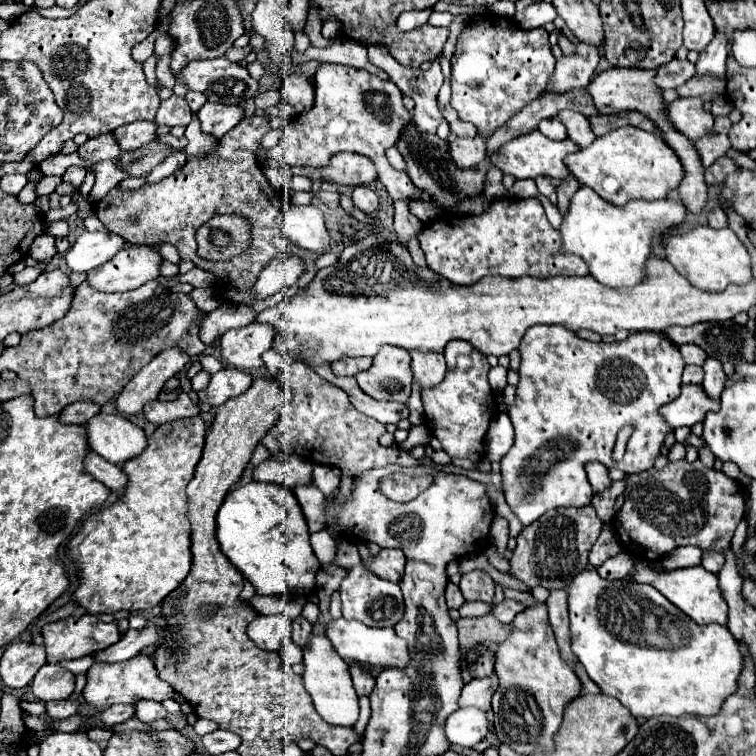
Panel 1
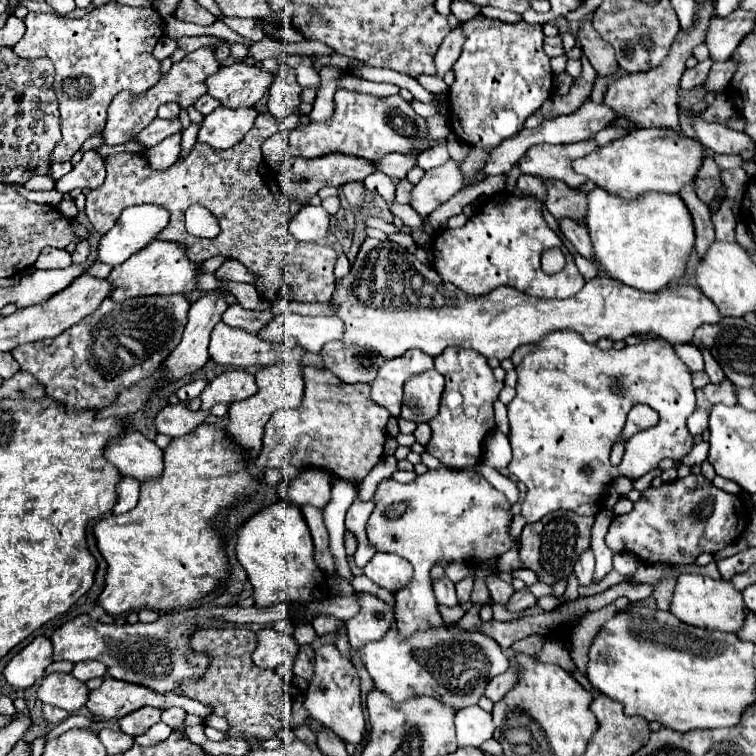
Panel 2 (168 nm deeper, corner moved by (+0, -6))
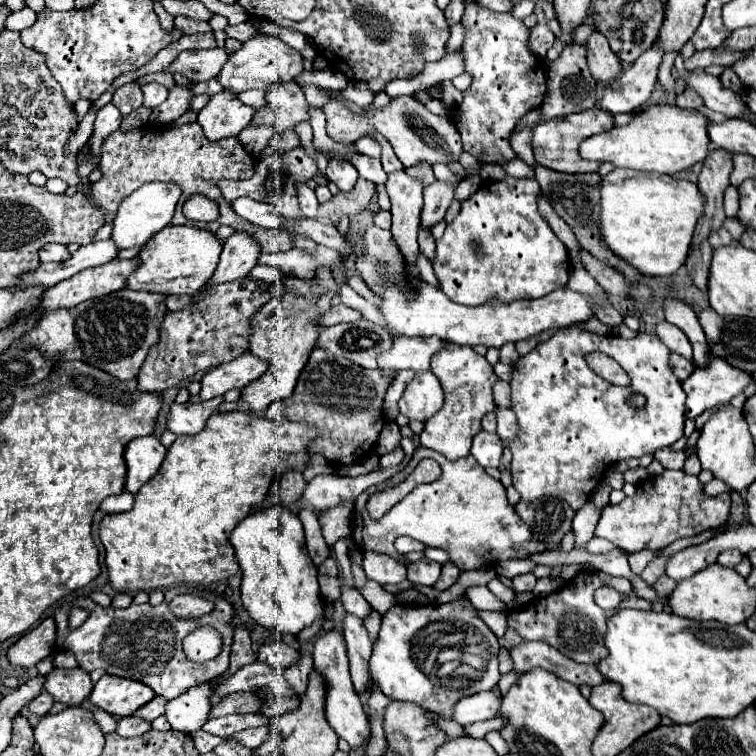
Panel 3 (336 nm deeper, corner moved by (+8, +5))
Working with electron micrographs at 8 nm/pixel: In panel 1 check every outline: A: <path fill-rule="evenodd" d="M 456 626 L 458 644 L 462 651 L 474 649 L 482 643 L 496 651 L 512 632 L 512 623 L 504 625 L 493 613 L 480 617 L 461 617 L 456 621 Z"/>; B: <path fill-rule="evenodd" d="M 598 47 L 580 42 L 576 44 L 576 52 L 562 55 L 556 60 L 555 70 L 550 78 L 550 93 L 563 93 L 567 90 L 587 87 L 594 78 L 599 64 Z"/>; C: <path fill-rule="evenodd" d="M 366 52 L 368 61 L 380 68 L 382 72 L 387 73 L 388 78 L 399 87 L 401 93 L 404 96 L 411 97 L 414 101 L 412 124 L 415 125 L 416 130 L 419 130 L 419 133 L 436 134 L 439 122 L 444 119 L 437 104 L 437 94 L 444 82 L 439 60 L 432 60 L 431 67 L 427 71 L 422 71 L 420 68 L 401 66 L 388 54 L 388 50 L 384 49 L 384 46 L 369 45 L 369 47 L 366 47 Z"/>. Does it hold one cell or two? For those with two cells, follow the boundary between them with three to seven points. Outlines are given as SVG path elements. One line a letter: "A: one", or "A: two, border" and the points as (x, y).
A: one
B: one
C: one

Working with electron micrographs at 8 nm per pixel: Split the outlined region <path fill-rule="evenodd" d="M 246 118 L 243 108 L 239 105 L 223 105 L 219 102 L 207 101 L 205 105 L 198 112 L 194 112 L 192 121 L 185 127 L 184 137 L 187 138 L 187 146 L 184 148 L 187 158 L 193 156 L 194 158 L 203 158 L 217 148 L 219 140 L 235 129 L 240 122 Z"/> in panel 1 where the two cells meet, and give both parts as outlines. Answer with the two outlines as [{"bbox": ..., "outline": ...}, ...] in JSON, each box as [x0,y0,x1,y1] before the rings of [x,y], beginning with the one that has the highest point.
[{"bbox":[196,101,246,140],"outline":[[[207,101],[196,113],[201,122],[201,131],[217,140],[235,129],[235,126],[246,118],[243,108],[239,105],[223,105],[210,101]]]},{"bbox":[184,112,219,158],"outline":[[[196,112],[193,113],[192,121],[185,127],[184,137],[187,138],[188,144],[184,150],[187,158],[191,156],[194,158],[203,158],[203,156],[207,156],[207,154],[213,152],[219,143],[219,140],[201,131],[201,122],[196,114]]]}]

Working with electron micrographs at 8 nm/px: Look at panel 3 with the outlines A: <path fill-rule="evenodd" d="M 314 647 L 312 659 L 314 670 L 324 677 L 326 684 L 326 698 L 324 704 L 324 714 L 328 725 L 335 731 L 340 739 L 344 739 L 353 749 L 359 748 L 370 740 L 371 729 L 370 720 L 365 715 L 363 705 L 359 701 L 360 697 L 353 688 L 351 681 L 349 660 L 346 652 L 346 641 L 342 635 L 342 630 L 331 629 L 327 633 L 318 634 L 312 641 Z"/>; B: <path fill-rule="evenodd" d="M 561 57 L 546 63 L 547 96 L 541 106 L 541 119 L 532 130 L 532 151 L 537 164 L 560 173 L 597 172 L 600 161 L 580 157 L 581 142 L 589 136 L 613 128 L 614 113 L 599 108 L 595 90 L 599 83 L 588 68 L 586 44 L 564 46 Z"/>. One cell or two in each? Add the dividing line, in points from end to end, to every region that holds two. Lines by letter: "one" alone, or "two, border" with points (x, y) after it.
A: one
B: two, border (596, 105), (567, 114), (538, 123)

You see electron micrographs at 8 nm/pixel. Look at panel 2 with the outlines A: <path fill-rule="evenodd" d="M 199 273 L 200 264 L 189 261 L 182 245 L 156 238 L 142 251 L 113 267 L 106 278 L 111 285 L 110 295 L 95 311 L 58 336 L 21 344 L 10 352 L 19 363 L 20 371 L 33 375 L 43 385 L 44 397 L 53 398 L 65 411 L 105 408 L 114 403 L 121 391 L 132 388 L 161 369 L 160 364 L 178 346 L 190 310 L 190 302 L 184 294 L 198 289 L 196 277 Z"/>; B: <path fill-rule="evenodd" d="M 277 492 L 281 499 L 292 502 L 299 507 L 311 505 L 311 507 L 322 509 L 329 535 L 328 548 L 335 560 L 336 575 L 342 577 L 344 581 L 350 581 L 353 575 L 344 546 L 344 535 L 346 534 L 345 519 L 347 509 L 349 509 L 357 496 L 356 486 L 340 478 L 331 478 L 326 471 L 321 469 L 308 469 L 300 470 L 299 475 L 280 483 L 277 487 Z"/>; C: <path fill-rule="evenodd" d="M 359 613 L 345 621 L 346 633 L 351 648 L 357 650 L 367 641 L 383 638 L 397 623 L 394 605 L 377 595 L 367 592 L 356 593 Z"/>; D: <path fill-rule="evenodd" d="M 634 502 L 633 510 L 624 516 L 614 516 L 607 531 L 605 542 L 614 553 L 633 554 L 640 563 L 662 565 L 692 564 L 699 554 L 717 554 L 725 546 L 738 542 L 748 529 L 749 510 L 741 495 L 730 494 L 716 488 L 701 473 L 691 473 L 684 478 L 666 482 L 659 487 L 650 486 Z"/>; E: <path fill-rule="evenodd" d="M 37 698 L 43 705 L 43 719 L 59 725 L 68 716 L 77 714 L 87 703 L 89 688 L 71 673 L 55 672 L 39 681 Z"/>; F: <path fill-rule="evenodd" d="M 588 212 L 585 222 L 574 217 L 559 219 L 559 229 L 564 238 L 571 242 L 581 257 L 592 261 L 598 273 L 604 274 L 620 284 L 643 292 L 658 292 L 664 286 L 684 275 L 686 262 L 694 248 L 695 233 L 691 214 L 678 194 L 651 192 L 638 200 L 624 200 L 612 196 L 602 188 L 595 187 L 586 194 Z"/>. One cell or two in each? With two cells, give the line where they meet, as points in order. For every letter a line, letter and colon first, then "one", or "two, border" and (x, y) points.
A: two, border (183, 295), (178, 293), (139, 295), (122, 301), (108, 298)
B: two, border (331, 478), (329, 497), (322, 508)
C: one
D: one
E: two, border (44, 705), (55, 705), (70, 714)
F: two, border (585, 223), (591, 244), (592, 260)

